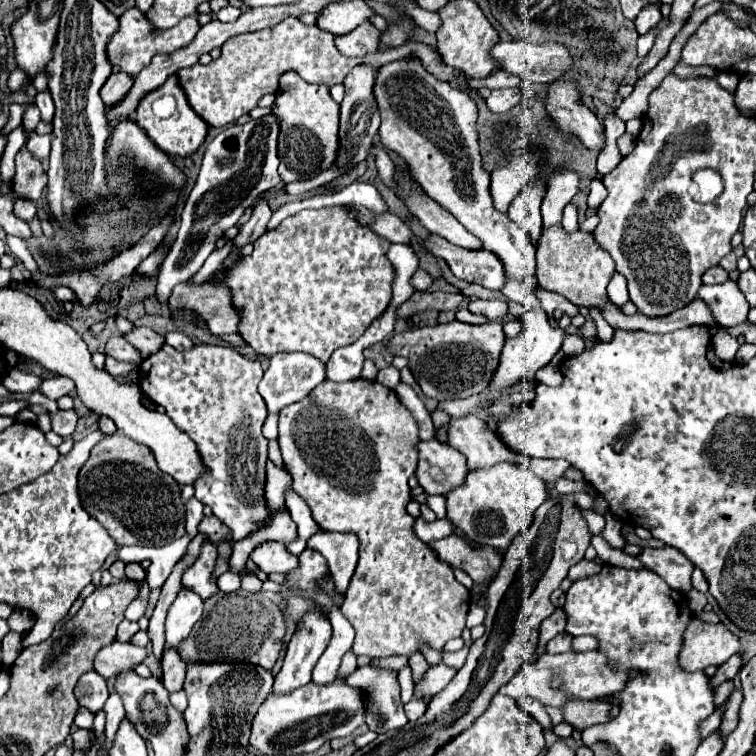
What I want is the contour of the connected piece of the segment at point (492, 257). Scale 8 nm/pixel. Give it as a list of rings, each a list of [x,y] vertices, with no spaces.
[[[434,234],[424,242],[424,248],[434,256],[444,258],[448,262],[452,274],[460,280],[476,282],[490,290],[502,290],[506,284],[504,264],[500,262],[500,258],[494,252],[488,252],[484,248],[482,250],[464,250]]]

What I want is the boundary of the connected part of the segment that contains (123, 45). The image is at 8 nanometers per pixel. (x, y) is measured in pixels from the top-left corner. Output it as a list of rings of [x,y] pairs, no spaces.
[[[138,8],[126,10],[118,20],[120,20],[120,26],[110,36],[106,54],[108,54],[108,60],[112,66],[116,66],[120,72],[126,72],[130,76],[136,76],[156,54],[170,54],[170,52],[176,52],[176,50],[188,46],[202,28],[202,24],[198,22],[198,14],[192,14],[188,18],[182,18],[182,22],[178,22],[176,26],[172,26],[168,30],[156,30],[152,26],[152,22],[148,22],[148,18]]]

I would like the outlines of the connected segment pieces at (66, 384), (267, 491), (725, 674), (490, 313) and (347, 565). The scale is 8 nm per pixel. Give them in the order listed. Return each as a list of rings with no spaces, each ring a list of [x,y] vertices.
[[[58,376],[58,378],[44,380],[44,384],[40,386],[40,392],[46,394],[48,398],[52,398],[52,400],[58,400],[58,398],[66,396],[72,388],[74,388],[74,382],[72,382],[70,378],[62,378],[62,376]]]
[[[272,460],[266,462],[266,484],[264,484],[264,500],[268,516],[258,524],[258,530],[270,526],[272,518],[286,508],[286,492],[292,488],[292,476],[286,468],[278,468]]]
[[[734,654],[732,658],[728,658],[728,662],[724,662],[718,672],[714,674],[714,680],[712,680],[712,686],[720,686],[722,682],[726,680],[732,680],[742,668],[742,656],[740,654]]]
[[[472,300],[468,304],[468,310],[474,314],[482,314],[488,320],[496,320],[508,314],[508,304],[502,300]]]
[[[318,530],[308,538],[306,544],[308,548],[314,548],[326,556],[336,582],[336,590],[344,592],[358,562],[358,538],[354,534]]]

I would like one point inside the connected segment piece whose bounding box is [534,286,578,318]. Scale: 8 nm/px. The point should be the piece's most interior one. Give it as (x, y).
(550, 301)

